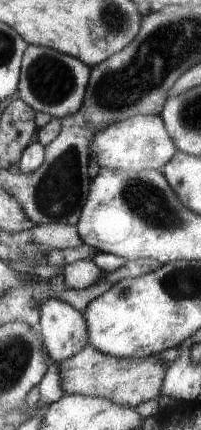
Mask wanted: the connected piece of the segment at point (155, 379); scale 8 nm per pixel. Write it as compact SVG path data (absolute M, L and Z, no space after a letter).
M88 344L70 359L60 361L58 369L60 369L60 383L64 394L108 397L118 405L130 405L135 408L151 399L159 399L169 366L158 354L140 358L112 357Z

